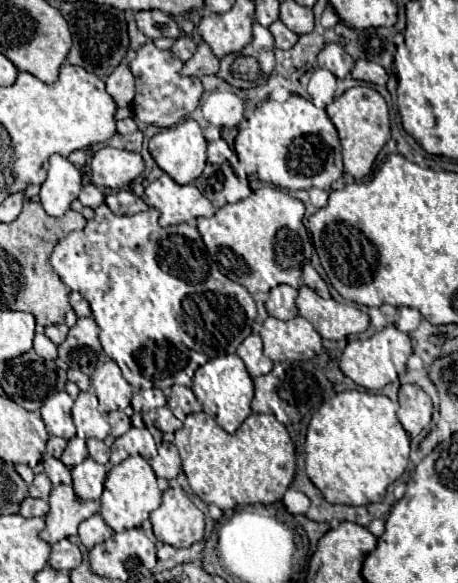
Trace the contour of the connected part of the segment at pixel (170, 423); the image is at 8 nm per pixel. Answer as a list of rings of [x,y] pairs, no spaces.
[[[160,407],[160,409],[158,409],[156,427],[158,427],[160,431],[172,431],[172,433],[174,433],[174,431],[178,431],[178,429],[182,427],[182,421],[178,421],[168,407]]]

